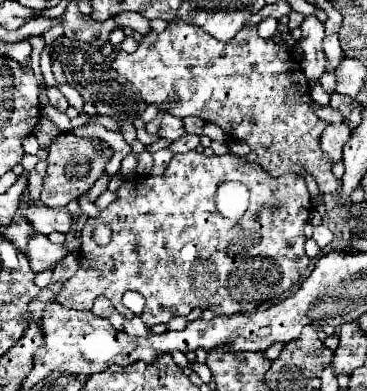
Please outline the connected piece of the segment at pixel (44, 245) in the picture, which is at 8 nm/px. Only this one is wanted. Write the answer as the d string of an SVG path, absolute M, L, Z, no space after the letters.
M34 235L28 243L28 261L34 273L54 269L60 259L68 255L66 245L54 245L46 235Z

